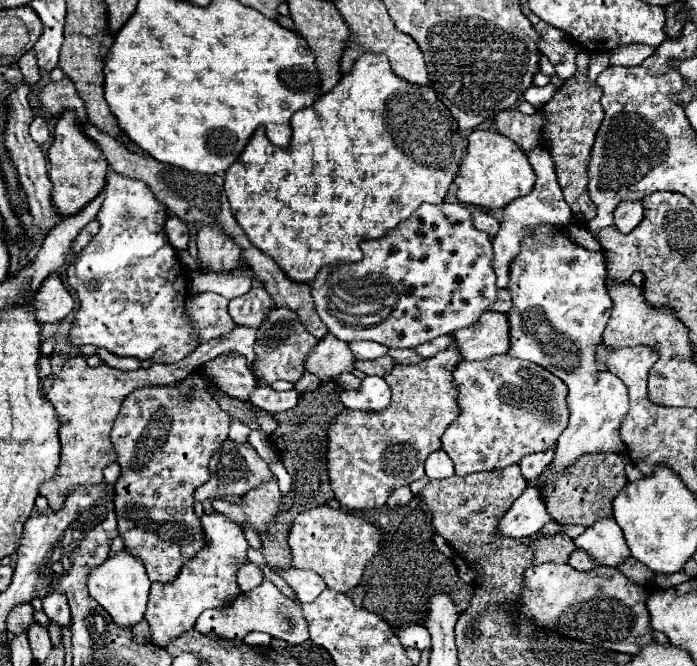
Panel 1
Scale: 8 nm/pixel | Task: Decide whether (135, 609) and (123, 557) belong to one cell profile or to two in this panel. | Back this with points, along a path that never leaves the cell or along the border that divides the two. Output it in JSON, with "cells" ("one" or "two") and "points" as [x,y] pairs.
{"cells":"one","points":[[124,583]]}

